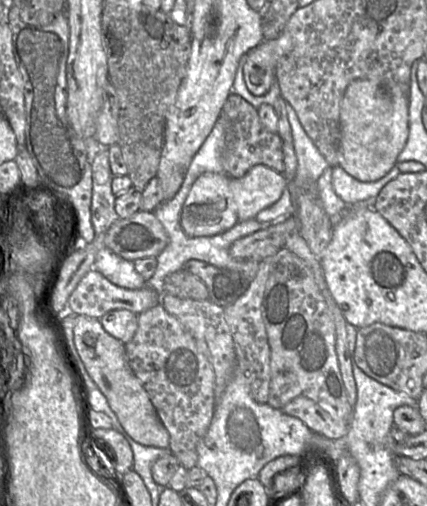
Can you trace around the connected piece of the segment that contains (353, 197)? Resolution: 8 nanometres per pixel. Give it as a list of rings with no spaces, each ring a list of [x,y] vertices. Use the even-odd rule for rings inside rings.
[[[340,166],[332,168],[332,187],[347,205],[371,205],[381,189],[400,174],[394,166],[388,174],[375,182],[362,182],[350,176]]]

